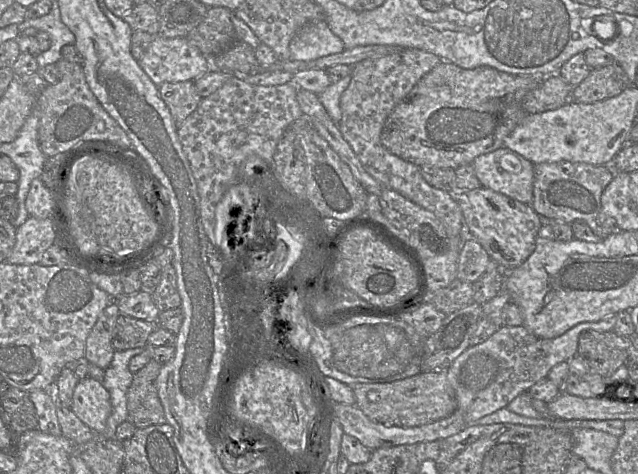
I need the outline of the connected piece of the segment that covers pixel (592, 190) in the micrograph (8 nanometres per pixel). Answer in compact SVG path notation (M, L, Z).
M560 161L534 164L533 202L531 206L549 221L573 223L582 220L602 239L620 232L616 221L601 210L601 196L616 172L606 165Z

